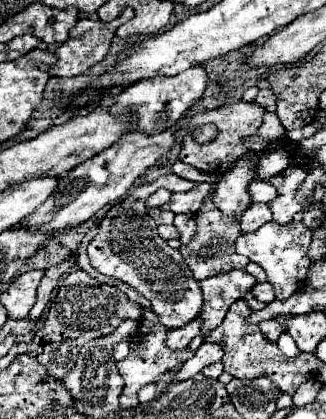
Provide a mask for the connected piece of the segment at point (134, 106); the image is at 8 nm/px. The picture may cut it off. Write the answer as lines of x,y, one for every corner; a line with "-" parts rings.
194,65
174,77
152,77
152,79
142,79
130,87
126,87
116,103
112,105
114,113
130,113
138,117
138,131
142,133
158,133
170,125
174,125
204,93
208,85
208,73
204,65

